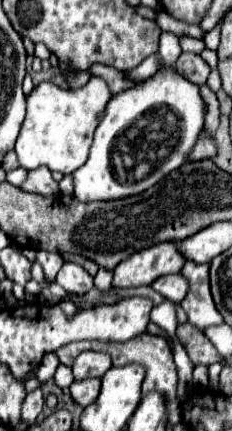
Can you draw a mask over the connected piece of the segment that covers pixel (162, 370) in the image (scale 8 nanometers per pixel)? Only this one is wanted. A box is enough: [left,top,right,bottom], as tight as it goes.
[57,334,179,400]

